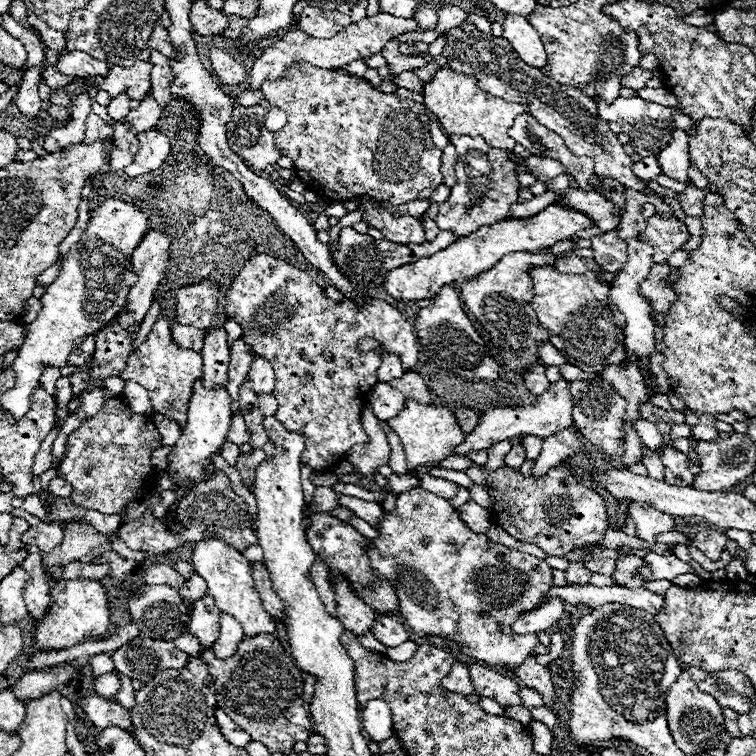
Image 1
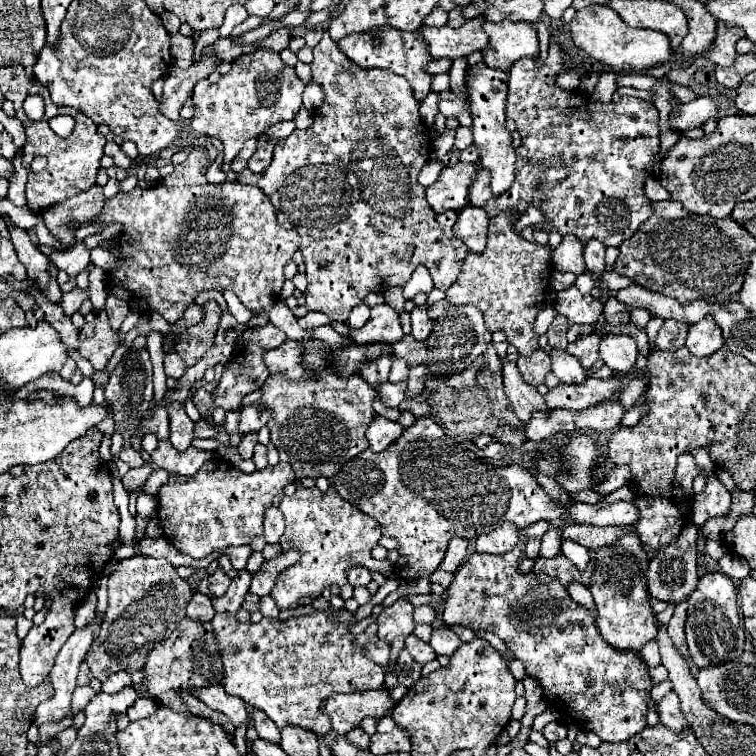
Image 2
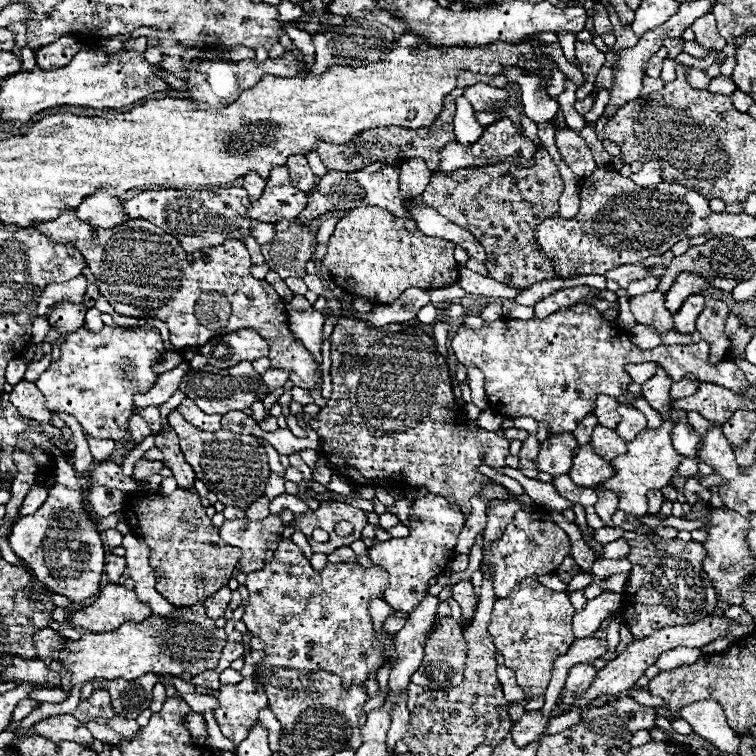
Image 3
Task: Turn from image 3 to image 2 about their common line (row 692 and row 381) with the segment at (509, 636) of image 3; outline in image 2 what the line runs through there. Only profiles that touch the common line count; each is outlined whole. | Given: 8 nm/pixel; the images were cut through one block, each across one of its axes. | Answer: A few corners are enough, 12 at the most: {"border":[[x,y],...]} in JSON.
{"border":[[544,350],[518,358],[524,382],[538,386],[550,372]]}

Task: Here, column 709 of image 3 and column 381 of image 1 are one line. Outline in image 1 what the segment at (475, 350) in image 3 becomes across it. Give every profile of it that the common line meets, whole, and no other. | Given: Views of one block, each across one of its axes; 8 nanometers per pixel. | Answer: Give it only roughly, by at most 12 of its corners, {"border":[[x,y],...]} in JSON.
{"border":[[382,354],[378,382],[390,382],[404,374],[396,354]]}

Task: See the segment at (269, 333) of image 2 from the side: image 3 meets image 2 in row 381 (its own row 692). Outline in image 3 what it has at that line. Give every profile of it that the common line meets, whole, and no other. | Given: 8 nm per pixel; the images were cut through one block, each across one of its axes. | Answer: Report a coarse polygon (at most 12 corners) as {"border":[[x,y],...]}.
{"border":[[254,678],[220,688],[214,710],[222,734],[236,746],[268,706]]}

